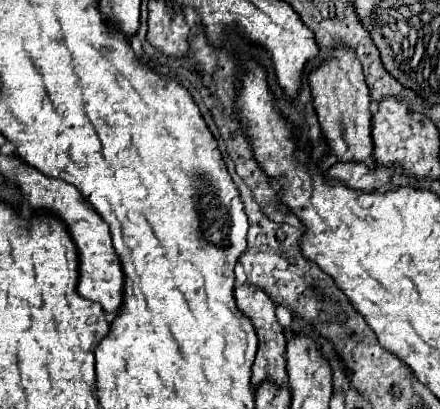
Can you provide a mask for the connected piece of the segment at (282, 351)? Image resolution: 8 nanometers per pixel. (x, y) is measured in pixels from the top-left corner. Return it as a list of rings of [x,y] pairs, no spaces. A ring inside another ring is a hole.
[[[252,284],[236,286],[234,296],[236,296],[238,308],[252,320],[256,334],[258,334],[258,340],[260,340],[256,360],[252,366],[252,386],[258,386],[266,378],[272,378],[272,382],[282,384],[286,378],[286,338],[284,338],[284,328],[276,320],[272,300],[266,296],[266,292],[262,292],[260,288],[256,288]]]

